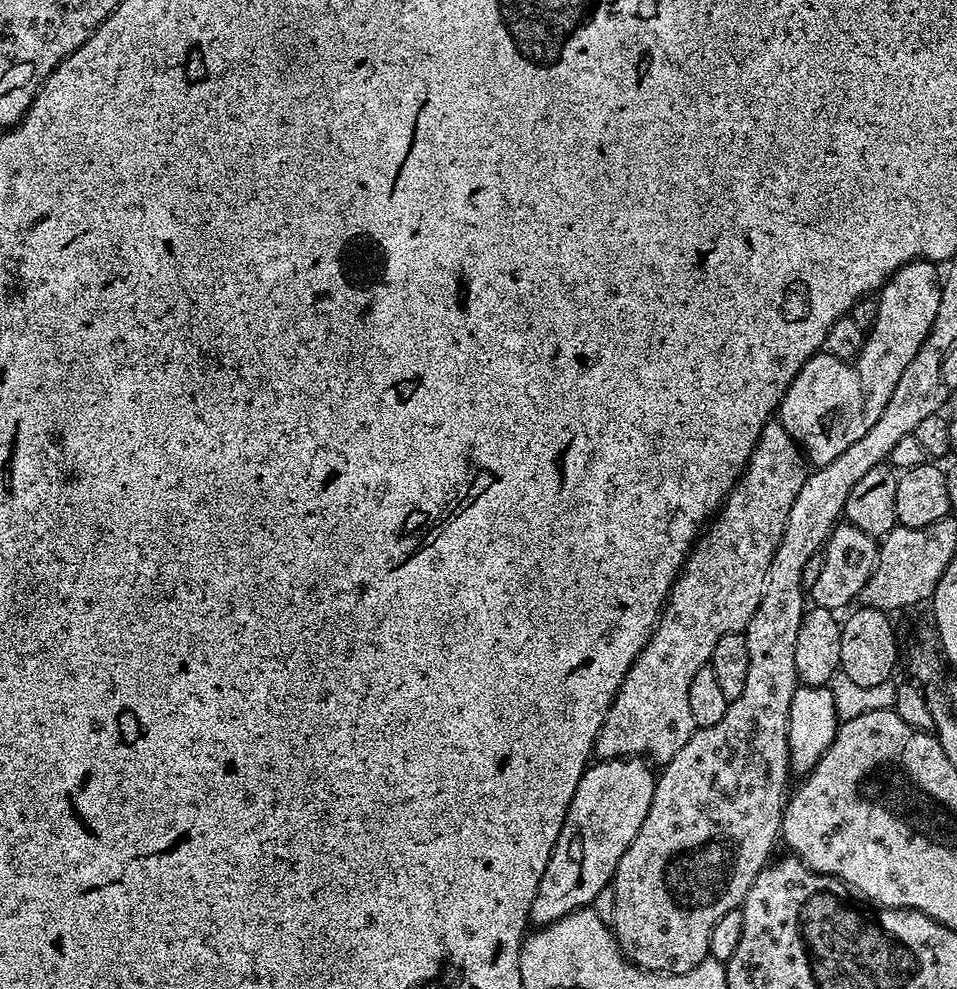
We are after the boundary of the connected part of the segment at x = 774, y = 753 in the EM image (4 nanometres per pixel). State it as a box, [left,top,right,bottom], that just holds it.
[610,473,845,972]

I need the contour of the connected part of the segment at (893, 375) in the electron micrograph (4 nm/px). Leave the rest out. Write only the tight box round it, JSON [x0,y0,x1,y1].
[778,260,938,465]

